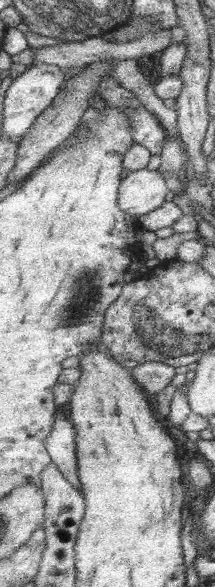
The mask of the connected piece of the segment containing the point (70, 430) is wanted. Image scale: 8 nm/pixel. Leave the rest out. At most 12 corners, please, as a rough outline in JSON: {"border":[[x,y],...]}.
{"border":[[61,409],[46,447],[53,463],[82,490],[77,429]]}

